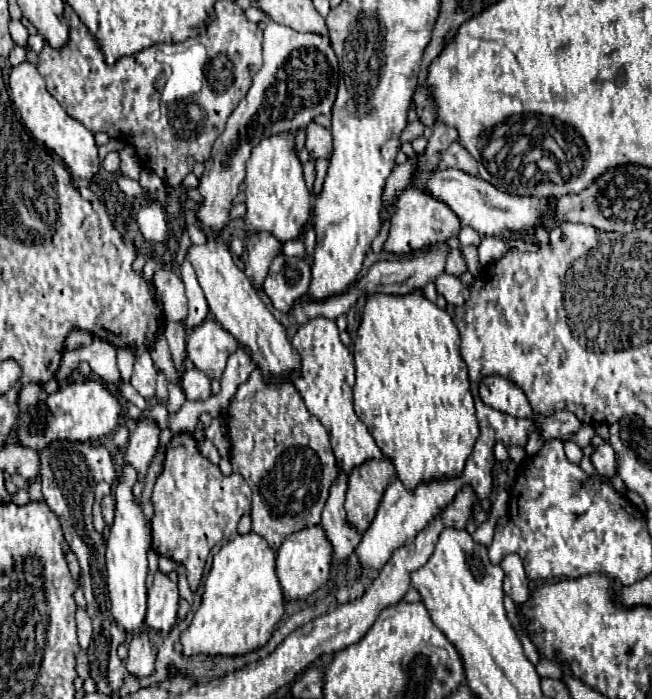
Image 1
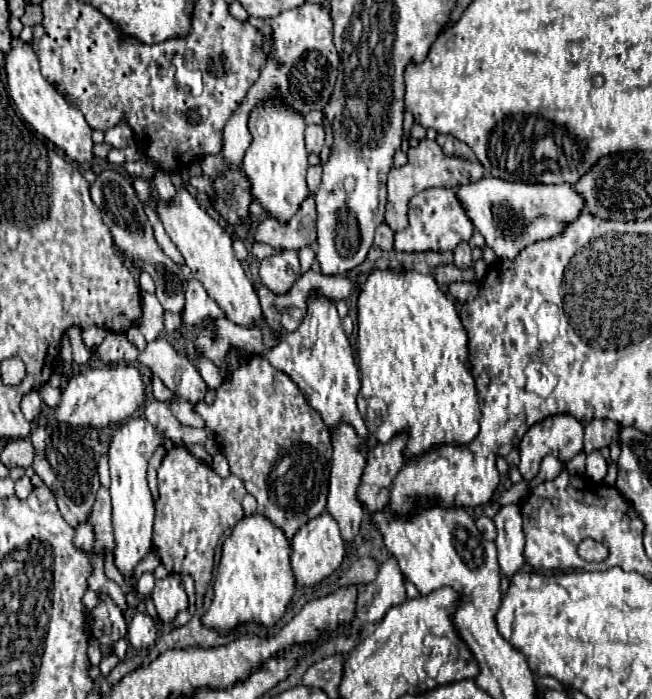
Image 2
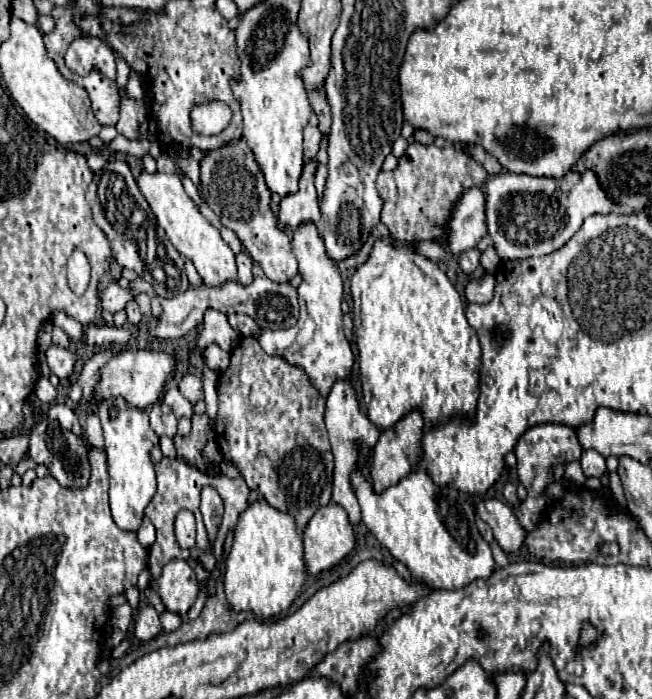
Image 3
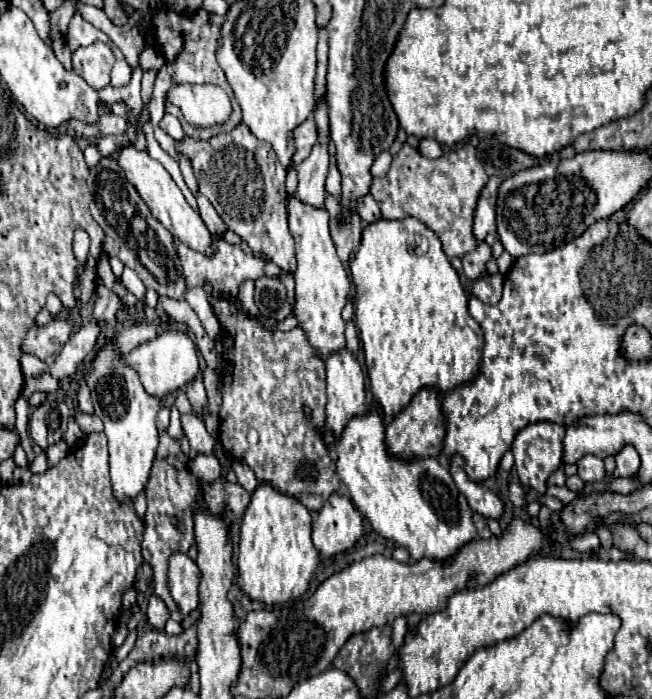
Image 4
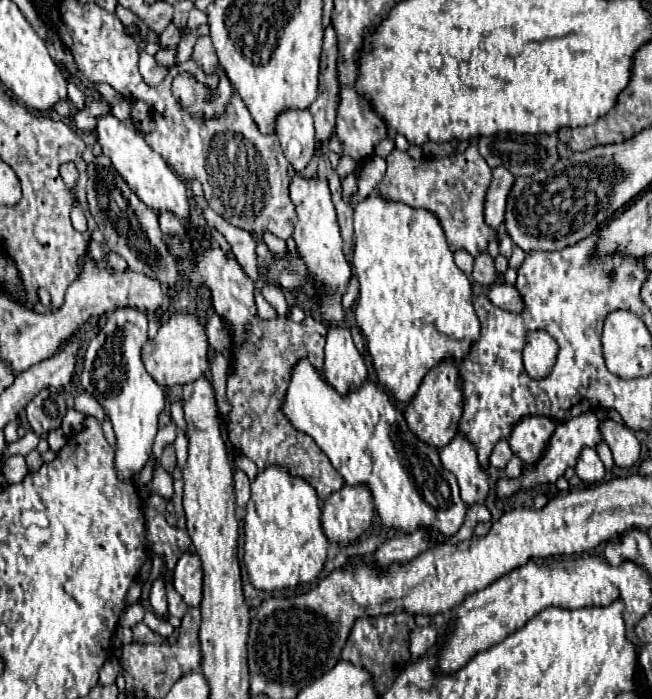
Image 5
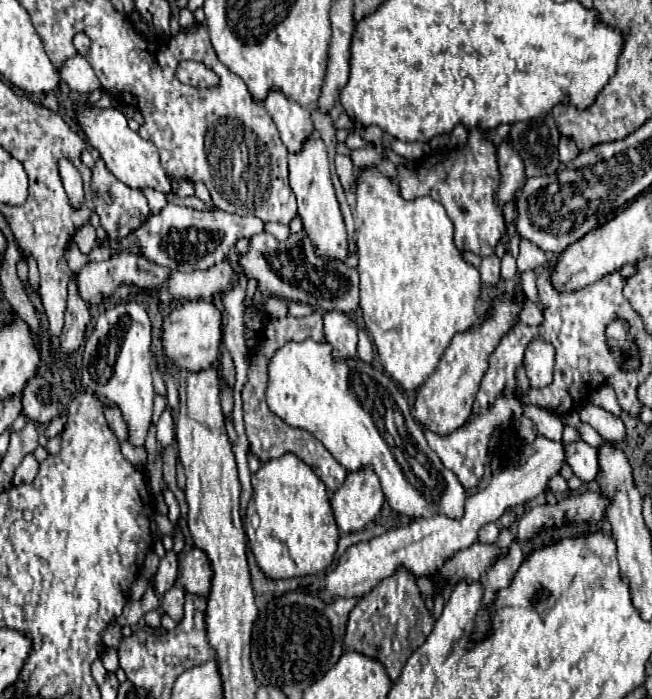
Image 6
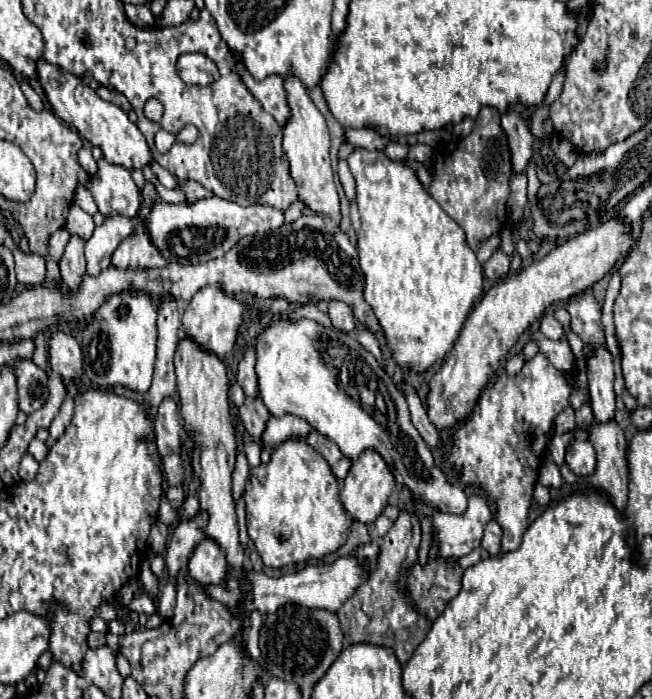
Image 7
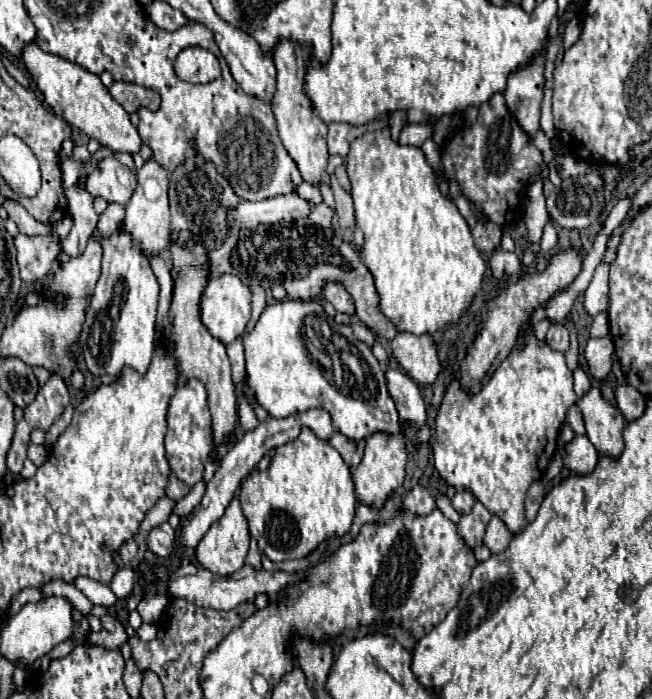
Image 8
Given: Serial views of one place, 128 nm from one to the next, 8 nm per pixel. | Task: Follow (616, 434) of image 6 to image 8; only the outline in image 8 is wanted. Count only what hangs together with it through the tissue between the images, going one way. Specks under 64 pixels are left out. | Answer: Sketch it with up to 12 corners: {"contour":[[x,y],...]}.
{"contour":[[610,336],[590,338],[584,356],[592,378],[604,382],[614,364]]}

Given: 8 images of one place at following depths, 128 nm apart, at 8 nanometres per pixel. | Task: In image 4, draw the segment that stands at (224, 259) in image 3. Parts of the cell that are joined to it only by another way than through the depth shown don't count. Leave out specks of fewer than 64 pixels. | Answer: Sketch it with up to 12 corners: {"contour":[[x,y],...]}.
{"contour":[[134,146],[120,166],[152,216],[182,244],[214,256],[216,238],[166,168]]}

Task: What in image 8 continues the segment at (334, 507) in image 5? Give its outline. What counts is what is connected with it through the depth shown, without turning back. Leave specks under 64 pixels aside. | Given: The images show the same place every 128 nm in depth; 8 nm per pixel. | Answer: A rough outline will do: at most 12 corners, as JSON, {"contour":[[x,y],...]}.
{"contour":[[406,424],[366,440],[352,470],[360,504],[380,510],[404,482]]}

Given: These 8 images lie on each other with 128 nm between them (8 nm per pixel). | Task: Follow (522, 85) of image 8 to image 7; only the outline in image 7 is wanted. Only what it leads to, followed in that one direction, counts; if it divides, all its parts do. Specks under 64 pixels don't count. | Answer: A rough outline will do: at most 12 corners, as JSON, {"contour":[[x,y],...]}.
{"contour":[[522,108],[502,114],[512,172],[522,174],[532,156],[532,136]]}

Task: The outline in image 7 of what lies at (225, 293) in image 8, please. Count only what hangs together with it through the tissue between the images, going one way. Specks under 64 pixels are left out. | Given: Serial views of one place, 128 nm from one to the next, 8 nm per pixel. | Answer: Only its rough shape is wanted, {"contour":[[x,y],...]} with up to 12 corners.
{"contour":[[206,286],[186,306],[182,328],[218,358],[230,352],[246,308]]}

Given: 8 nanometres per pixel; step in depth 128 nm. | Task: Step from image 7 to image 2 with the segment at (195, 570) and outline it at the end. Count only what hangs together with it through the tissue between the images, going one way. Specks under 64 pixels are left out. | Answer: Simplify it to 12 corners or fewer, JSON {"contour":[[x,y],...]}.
{"contour":[[180,574],[156,580],[152,600],[170,624],[188,598]]}

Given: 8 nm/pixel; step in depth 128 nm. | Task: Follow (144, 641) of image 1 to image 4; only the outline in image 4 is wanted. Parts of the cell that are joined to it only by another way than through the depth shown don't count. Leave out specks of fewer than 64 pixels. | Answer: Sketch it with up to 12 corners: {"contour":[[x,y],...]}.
{"contour":[[150,596],[146,620],[154,630],[164,630],[168,608]]}

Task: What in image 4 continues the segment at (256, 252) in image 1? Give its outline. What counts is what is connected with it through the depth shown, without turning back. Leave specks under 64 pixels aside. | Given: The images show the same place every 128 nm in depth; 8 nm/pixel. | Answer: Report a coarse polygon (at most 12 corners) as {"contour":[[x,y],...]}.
{"contour":[[328,108],[314,110],[318,142],[296,166],[294,198],[324,208],[328,172]]}

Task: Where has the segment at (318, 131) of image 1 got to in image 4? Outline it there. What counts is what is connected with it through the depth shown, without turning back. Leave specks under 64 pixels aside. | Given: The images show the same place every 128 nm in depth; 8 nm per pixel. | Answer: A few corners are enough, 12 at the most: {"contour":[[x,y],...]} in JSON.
{"contour":[[312,118],[302,122],[296,132],[296,166],[308,158],[318,140],[318,130]]}

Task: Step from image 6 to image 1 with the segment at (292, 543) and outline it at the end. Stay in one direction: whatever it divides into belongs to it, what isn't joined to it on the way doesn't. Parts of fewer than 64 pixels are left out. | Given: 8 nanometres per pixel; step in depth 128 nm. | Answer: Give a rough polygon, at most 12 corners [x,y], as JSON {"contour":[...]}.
{"contour":[[254,532],[214,556],[182,654],[244,656],[284,614]]}

